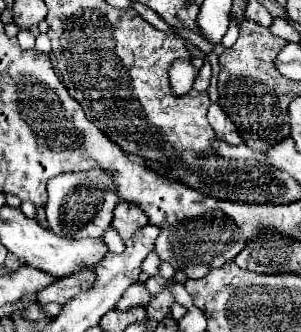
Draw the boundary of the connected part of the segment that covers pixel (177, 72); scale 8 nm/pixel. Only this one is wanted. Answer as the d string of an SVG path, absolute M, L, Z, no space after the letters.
M175 59L173 65L169 67L171 93L175 97L181 97L181 95L189 93L189 89L193 87L197 75L199 75L199 69L193 67L191 59Z

